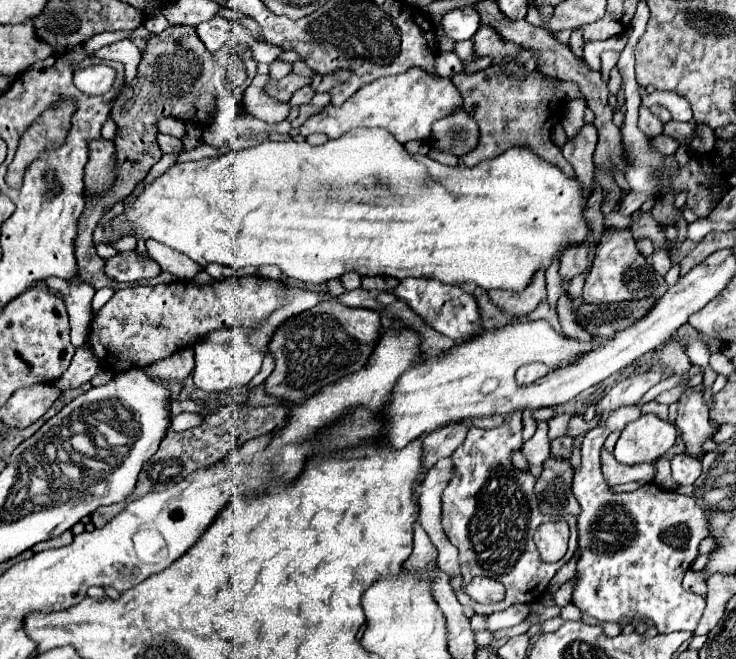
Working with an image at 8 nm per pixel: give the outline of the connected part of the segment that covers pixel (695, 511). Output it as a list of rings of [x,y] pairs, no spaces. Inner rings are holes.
[[[640,404],[618,408],[616,412],[612,412],[612,416],[608,416],[608,424],[604,424],[604,428],[596,426],[584,434],[584,440],[580,446],[582,448],[582,468],[574,470],[574,482],[572,482],[572,492],[582,506],[582,514],[578,516],[578,542],[580,542],[578,574],[580,574],[580,580],[576,584],[572,602],[586,616],[592,616],[600,622],[618,622],[638,612],[650,618],[656,624],[658,632],[662,634],[676,632],[676,630],[694,632],[706,608],[706,600],[702,596],[684,592],[682,576],[690,568],[692,560],[698,556],[698,544],[708,534],[706,512],[696,504],[694,498],[674,492],[674,490],[668,492],[654,482],[644,484],[636,492],[614,494],[610,492],[610,486],[606,484],[602,470],[600,470],[600,450],[604,444],[604,434],[610,434],[614,430],[624,430],[628,422],[638,420],[640,416],[642,416]]]

